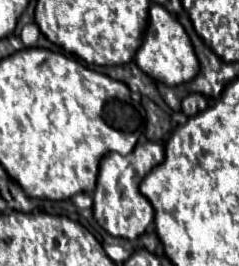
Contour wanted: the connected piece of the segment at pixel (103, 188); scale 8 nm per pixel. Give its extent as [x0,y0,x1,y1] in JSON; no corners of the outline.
[94,140,164,240]

